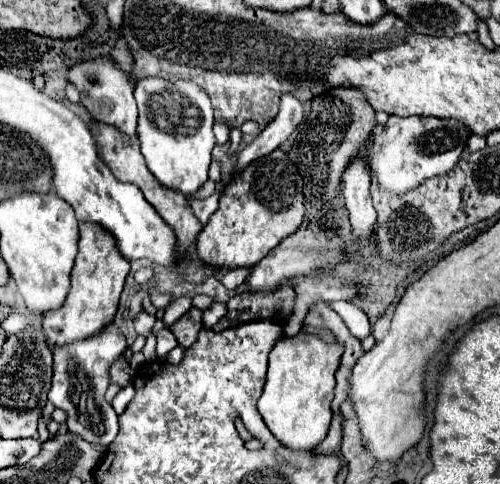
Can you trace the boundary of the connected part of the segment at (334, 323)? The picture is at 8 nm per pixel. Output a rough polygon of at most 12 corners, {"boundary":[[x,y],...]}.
{"boundary":[[327,302],[313,304],[303,324],[327,326],[337,338],[349,332]]}

